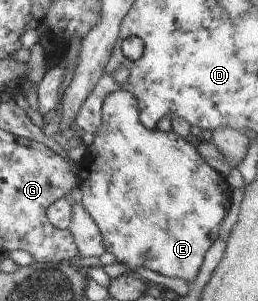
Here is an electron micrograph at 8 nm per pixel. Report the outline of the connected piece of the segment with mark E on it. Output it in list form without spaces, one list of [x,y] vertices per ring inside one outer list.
[[[116,90],[100,106],[101,118],[98,131],[94,134],[93,143],[87,147],[83,159],[79,161],[79,172],[77,175],[77,186],[83,191],[83,207],[86,213],[93,219],[95,225],[100,230],[104,249],[112,253],[117,262],[124,263],[129,270],[135,266],[142,266],[164,276],[178,277],[189,284],[196,279],[201,263],[205,258],[207,249],[219,238],[218,233],[224,217],[228,214],[231,206],[231,190],[225,177],[216,173],[202,158],[191,143],[187,143],[183,137],[176,135],[173,131],[164,133],[156,129],[146,129],[139,118],[139,103],[133,95],[124,90]]]

